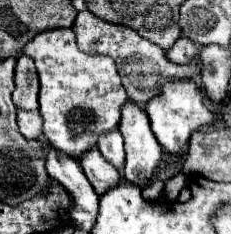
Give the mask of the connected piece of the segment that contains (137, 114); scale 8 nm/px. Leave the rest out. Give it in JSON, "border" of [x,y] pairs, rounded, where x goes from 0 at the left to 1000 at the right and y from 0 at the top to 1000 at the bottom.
{"border":[[[554,432],[528,457],[519,568],[537,585],[537,637],[545,637],[537,748],[563,782],[623,799],[658,756],[658,731],[693,697],[701,628],[667,594],[632,474],[580,449],[571,432]]]}

